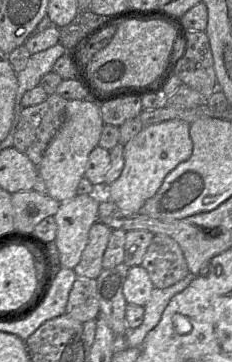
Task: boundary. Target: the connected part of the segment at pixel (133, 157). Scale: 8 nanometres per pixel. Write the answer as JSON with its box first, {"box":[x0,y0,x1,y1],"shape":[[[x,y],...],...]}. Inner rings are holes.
{"box":[103,120,193,213],"shape":[[[167,120],[161,123],[145,126],[136,136],[124,145],[124,168],[117,180],[107,186],[103,194],[114,202],[120,211],[138,213],[146,200],[153,197],[164,178],[178,164],[188,160],[192,155],[193,143],[190,137],[190,124],[183,120]]]}

